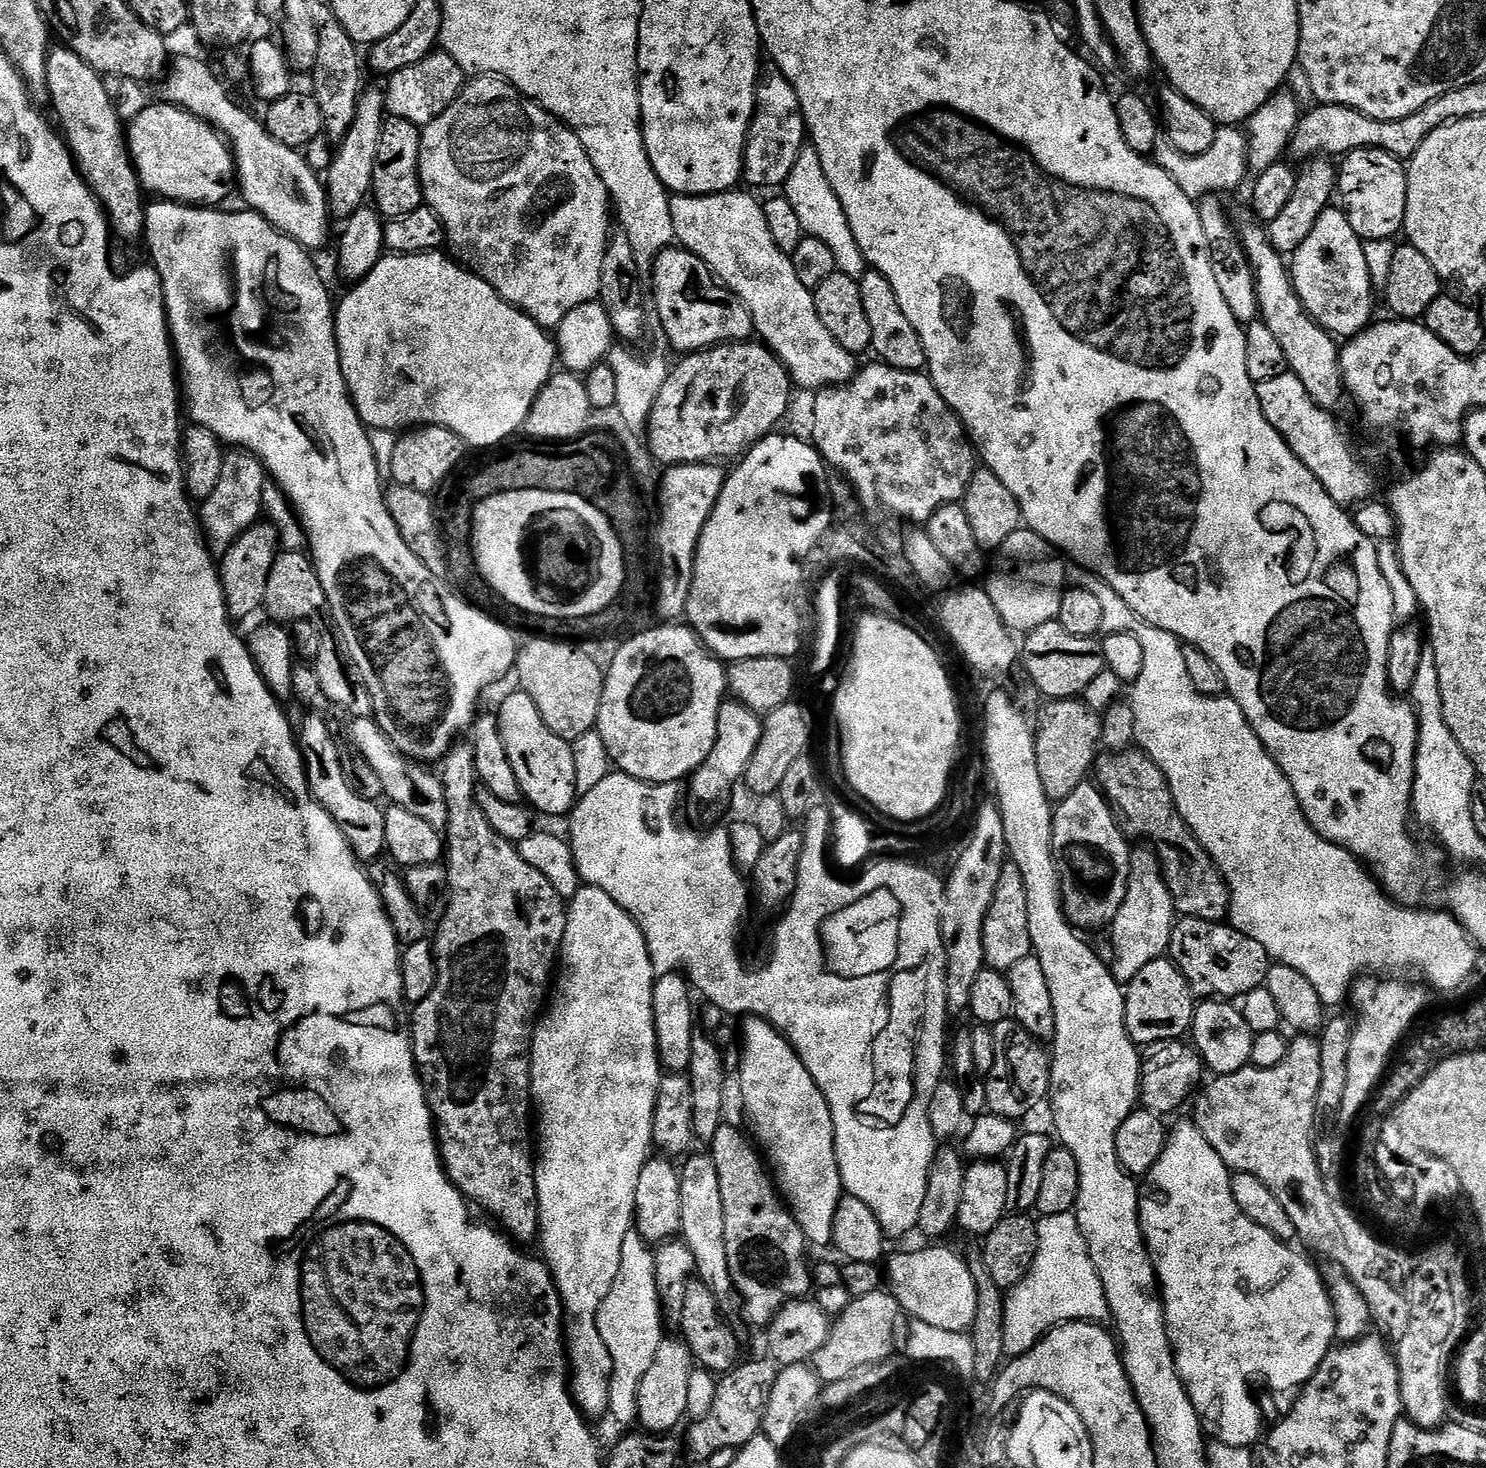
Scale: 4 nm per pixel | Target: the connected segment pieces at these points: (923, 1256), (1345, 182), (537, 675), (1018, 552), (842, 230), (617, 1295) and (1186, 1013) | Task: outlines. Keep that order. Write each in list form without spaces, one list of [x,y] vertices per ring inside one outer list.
[[[938,1246],[890,1256],[891,1254],[887,1257],[887,1266],[884,1266],[886,1286],[909,1317],[940,1330],[965,1332],[971,1329],[977,1309],[977,1284],[970,1274],[967,1261],[962,1256],[959,1257],[954,1251]]]
[[[1359,148],[1339,161],[1338,204],[1360,240],[1392,240],[1401,235],[1407,185],[1407,167],[1384,150]]]
[[[532,638],[528,645],[516,654],[514,676],[520,679],[519,691],[530,694],[542,722],[558,734],[558,738],[575,742],[582,734],[593,731],[602,706],[605,673],[596,665],[592,656],[583,652],[583,647],[556,638]]]
[[[1021,530],[1006,538],[997,556],[1000,557],[992,568],[992,577],[986,583],[986,591],[1004,625],[1013,633],[1027,634],[1054,620],[1066,591],[1066,572],[1064,576],[1057,549],[1038,533]]]
[[[805,146],[798,154],[798,162],[794,162],[794,170],[790,170],[790,178],[782,186],[782,194],[794,206],[798,214],[798,222],[802,222],[805,236],[818,238],[834,254],[837,269],[855,280],[861,280],[866,271],[866,261],[858,242],[854,238],[854,230],[850,230],[850,222],[846,218],[846,210],[842,210],[842,202],[838,202],[838,194],[830,186],[826,174],[822,170],[822,162],[815,148]]]
[[[633,1230],[626,1234],[626,1242],[622,1242],[622,1262],[618,1266],[618,1278],[614,1278],[614,1286],[610,1286],[610,1294],[606,1294],[606,1302],[602,1302],[598,1310],[598,1334],[602,1334],[602,1342],[606,1342],[606,1350],[610,1350],[612,1359],[608,1412],[620,1424],[637,1423],[638,1386],[642,1386],[642,1377],[646,1374],[646,1370],[650,1370],[650,1362],[654,1362],[654,1354],[658,1354],[658,1346],[666,1338],[664,1328],[666,1329],[666,1321],[664,1312],[660,1309],[656,1254],[653,1245],[646,1243]]]
[[[1171,959],[1155,960],[1146,965],[1124,988],[1124,1021],[1130,1038],[1138,1046],[1151,1046],[1180,1040],[1192,1031],[1197,1001],[1178,966]]]

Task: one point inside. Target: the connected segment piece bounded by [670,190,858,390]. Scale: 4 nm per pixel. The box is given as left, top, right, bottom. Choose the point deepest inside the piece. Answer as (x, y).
(727, 230)

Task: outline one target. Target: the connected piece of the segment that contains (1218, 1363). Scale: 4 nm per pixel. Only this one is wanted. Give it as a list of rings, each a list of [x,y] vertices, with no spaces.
[[[1194,1122],[1180,1124],[1173,1127],[1168,1134],[1168,1141],[1162,1150],[1162,1158],[1143,1177],[1140,1188],[1140,1228],[1144,1231],[1144,1241],[1148,1244],[1148,1253],[1152,1256],[1152,1264],[1156,1267],[1156,1279],[1160,1281],[1160,1294],[1164,1298],[1164,1317],[1168,1327],[1168,1337],[1172,1343],[1172,1353],[1176,1356],[1178,1374],[1190,1394],[1190,1402],[1194,1402],[1194,1410],[1198,1410],[1200,1421],[1204,1423],[1205,1433],[1215,1443],[1226,1446],[1238,1446],[1251,1449],[1252,1443],[1260,1436],[1260,1408],[1248,1389],[1248,1384],[1261,1380],[1269,1384],[1276,1392],[1284,1392],[1287,1388],[1303,1389],[1308,1379],[1316,1373],[1318,1366],[1326,1358],[1326,1354],[1334,1347],[1336,1334],[1336,1315],[1332,1309],[1332,1300],[1328,1297],[1328,1285],[1325,1277],[1320,1277],[1320,1272],[1307,1260],[1309,1257],[1303,1251],[1295,1252],[1291,1243],[1274,1238],[1270,1230],[1262,1230],[1238,1210],[1238,1202],[1234,1202],[1232,1193],[1232,1172],[1218,1158],[1218,1150],[1206,1142],[1202,1130]]]

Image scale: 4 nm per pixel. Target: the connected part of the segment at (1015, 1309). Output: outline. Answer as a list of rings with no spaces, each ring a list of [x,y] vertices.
[[[1072,1212],[1040,1216],[1038,1230],[1038,1250],[1026,1278],[1018,1282],[1008,1293],[1004,1301],[1004,1351],[1015,1358],[1026,1354],[1038,1341],[1057,1324],[1073,1322],[1104,1322],[1110,1313],[1106,1294],[1098,1274],[1094,1270],[1094,1262],[1088,1253],[1086,1238],[1082,1238],[1082,1230],[1078,1226]]]

